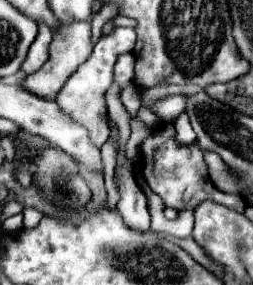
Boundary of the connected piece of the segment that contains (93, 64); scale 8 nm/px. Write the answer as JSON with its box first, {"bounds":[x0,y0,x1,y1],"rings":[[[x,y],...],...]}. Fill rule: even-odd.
{"bounds":[58,27,136,145],"rings":[[[118,27],[110,35],[100,37],[100,41],[94,45],[92,55],[74,71],[74,75],[70,75],[70,79],[66,81],[66,85],[58,93],[58,105],[62,107],[62,111],[68,113],[70,117],[74,117],[78,123],[82,123],[90,131],[90,137],[92,137],[92,141],[96,145],[98,143],[106,143],[106,139],[110,135],[108,121],[106,121],[108,115],[106,115],[104,93],[112,85],[114,63],[116,63],[120,53],[134,51],[134,43],[136,43],[136,31],[134,29],[126,29],[126,27]]]}

